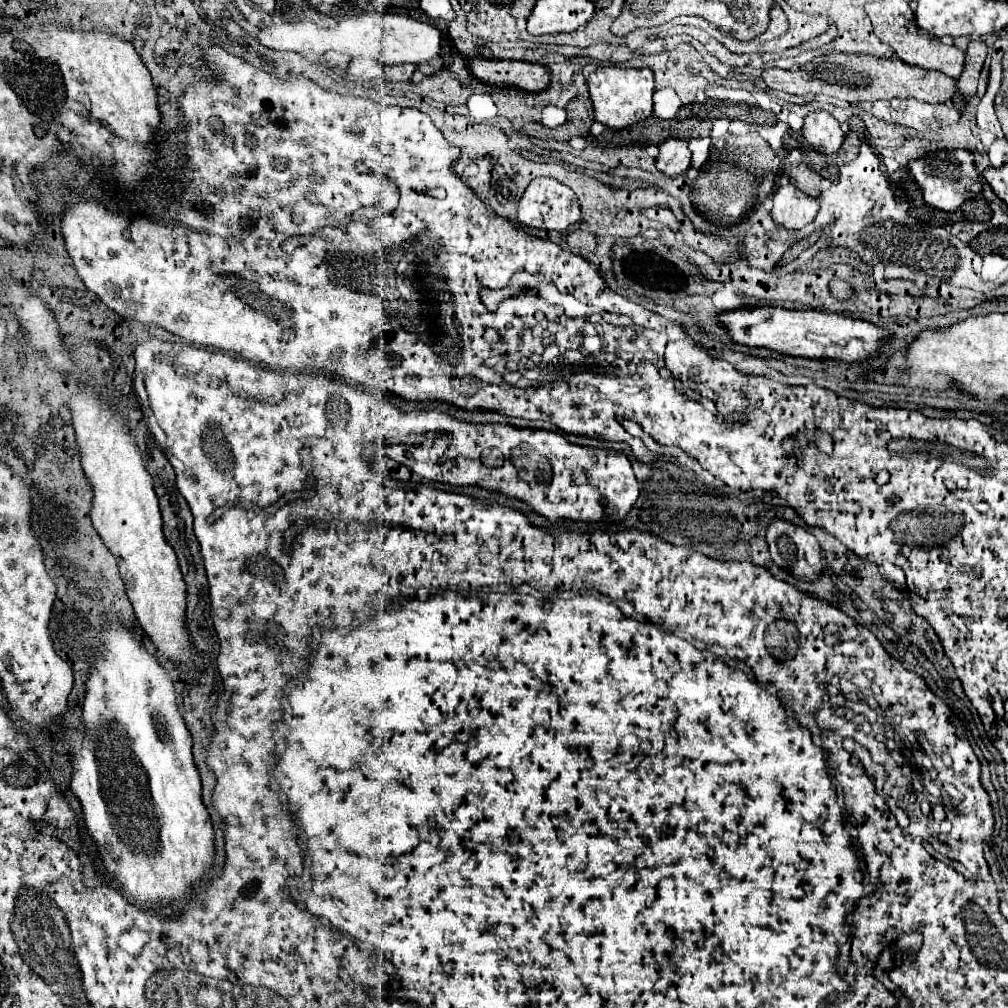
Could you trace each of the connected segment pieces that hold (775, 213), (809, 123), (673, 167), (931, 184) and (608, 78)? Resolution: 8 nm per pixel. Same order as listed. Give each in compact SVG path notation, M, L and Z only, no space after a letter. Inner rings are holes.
M792 183L780 187L774 195L774 207L770 211L776 225L782 225L786 229L802 229L808 223L814 221L820 205L816 199L808 197L800 189L796 189Z
M814 111L806 115L802 135L816 151L826 155L836 153L844 143L844 133L838 121L824 111Z
M668 139L660 145L660 153L656 157L656 167L666 177L678 177L690 167L690 149L686 141Z
M952 149L952 151L936 151L928 153L920 159L910 161L910 173L916 185L922 189L922 197L928 207L940 211L956 211L964 201L978 197L982 193L982 179L974 165L974 155L966 149Z
M586 65L584 79L588 83L590 101L594 107L594 119L608 129L624 129L634 123L642 123L652 115L652 93L654 73L650 69L622 69L622 67L600 67Z

